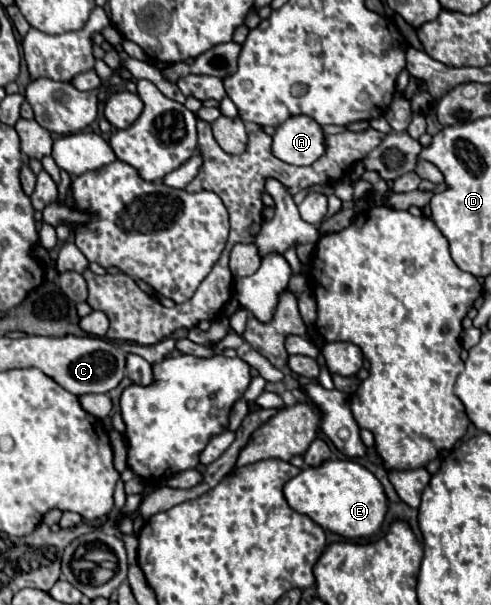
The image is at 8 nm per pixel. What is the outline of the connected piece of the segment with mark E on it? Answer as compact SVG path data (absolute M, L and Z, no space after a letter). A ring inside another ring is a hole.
M327 460L319 468L303 468L301 474L285 484L289 506L309 516L323 530L345 538L371 538L381 530L387 514L387 496L381 482L361 464L353 460Z

